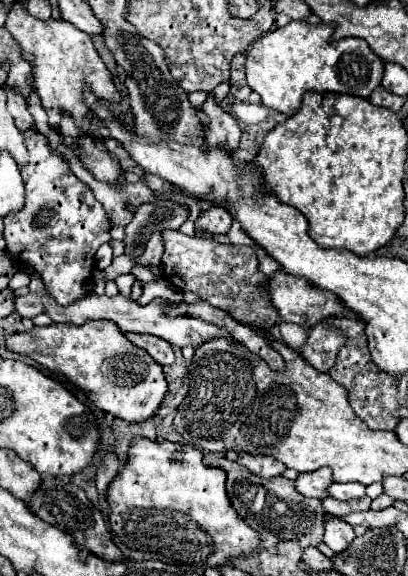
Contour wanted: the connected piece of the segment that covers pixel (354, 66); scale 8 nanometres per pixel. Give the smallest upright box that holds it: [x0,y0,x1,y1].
[247,22,385,116]

